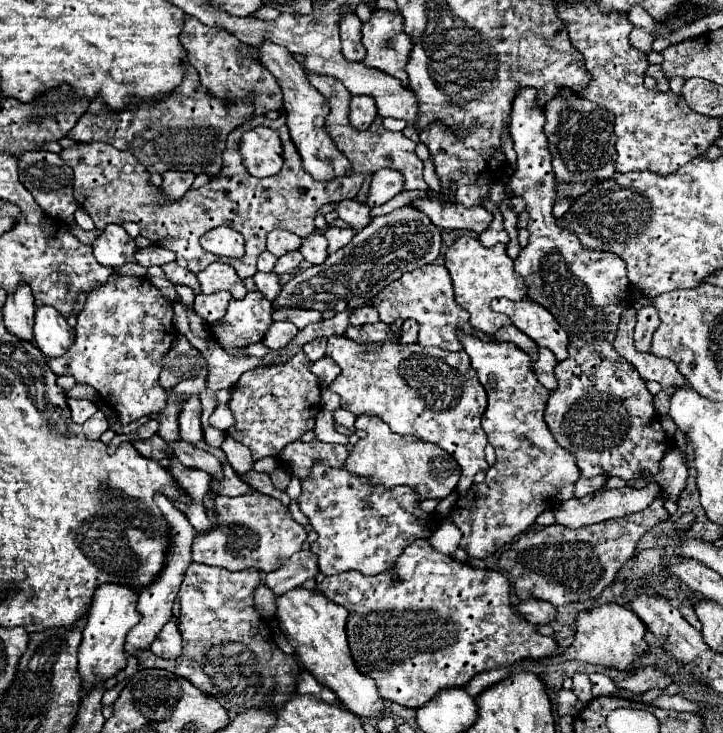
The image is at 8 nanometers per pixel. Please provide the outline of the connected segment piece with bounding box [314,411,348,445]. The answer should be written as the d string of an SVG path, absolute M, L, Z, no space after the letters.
M320 411L320 413L318 413L314 433L316 433L316 437L318 437L320 441L348 445L348 437L336 431L336 427L334 427L334 419L332 419L332 413L330 413L330 411Z

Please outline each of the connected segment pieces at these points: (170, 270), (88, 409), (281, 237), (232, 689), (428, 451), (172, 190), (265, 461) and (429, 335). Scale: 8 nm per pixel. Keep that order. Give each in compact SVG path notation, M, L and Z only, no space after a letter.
M168 263L168 265L164 265L162 269L164 269L166 277L168 277L172 283L188 285L188 287L194 289L194 293L200 293L200 291L198 291L198 281L196 281L196 275L194 275L194 273L182 269L178 263Z
M68 399L70 411L72 411L72 421L74 423L84 423L86 419L90 419L98 407L92 401L80 401L80 399Z
M272 231L268 235L268 251L274 255L274 257L280 257L284 253L290 253L290 251L296 251L300 249L302 245L302 237L290 233L290 231Z
M192 563L186 571L186 577L178 593L178 627L182 633L180 657L162 659L154 655L150 649L138 649L138 661L144 667L158 667L174 675L180 675L212 697L222 697L222 701L218 703L232 713L264 705L266 693L276 685L278 679L280 695L292 695L298 675L298 663L294 657L286 657L272 643L264 619L256 613L252 603L252 591L258 583L260 575L256 569L228 571L224 567Z
M358 415L354 427L366 435L358 439L346 459L346 469L350 473L366 477L372 485L380 485L384 489L394 485L408 485L418 493L420 501L444 499L456 489L460 467L444 449L434 447L432 443L422 443L418 439L410 441L398 433L392 433L390 427L376 415Z
M166 171L162 177L164 177L162 187L164 187L164 191L170 199L180 199L192 187L192 181L194 181L192 171L188 171L188 173L184 173L184 171Z
M265 457L255 461L253 464L253 470L257 472L265 472L268 475L270 475L277 467L278 463L273 457Z
M430 263L426 267L420 267L418 271L402 275L396 283L390 283L386 289L382 289L382 293L376 295L372 305L380 313L382 323L392 323L396 319L416 319L420 325L418 343L426 347L434 345L446 351L460 351L462 343L454 335L454 329L462 325L464 331L472 331L466 311L454 301L452 281L446 267L442 265Z

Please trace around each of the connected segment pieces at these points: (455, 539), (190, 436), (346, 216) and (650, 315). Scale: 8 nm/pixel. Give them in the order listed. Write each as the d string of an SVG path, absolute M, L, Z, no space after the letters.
M446 517L428 541L430 541L430 545L432 545L438 553L442 553L442 555L452 555L452 553L458 549L460 537L462 537L460 529L452 523L450 517Z
M188 399L186 407L182 407L182 415L178 417L178 421L180 421L180 439L194 445L194 447L204 443L200 413L202 413L200 399Z
M356 199L338 201L338 203L334 203L334 209L340 215L340 219L344 219L354 229L362 229L362 227L366 227L366 223L370 223L370 207Z
M644 305L636 315L636 331L634 331L634 345L638 351L650 351L652 333L658 327L658 311L652 305Z

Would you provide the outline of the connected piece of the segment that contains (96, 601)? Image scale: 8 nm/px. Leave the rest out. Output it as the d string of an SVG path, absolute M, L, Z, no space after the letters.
M106 583L100 585L90 601L88 607L88 623L82 631L82 643L80 643L80 655L78 655L78 671L84 681L84 693L90 683L96 679L110 679L116 671L126 667L126 657L122 653L124 637L126 633L140 623L142 615L136 609L138 593L132 587L118 585L118 583Z

